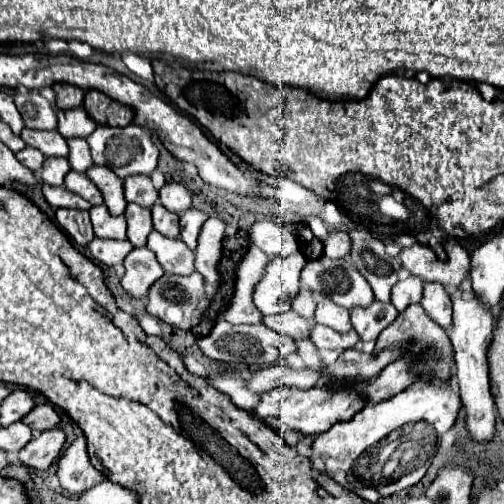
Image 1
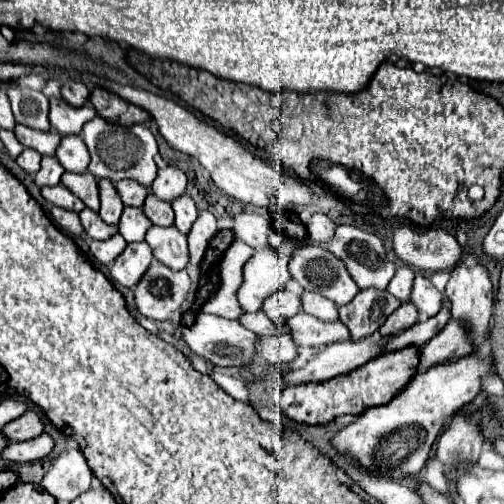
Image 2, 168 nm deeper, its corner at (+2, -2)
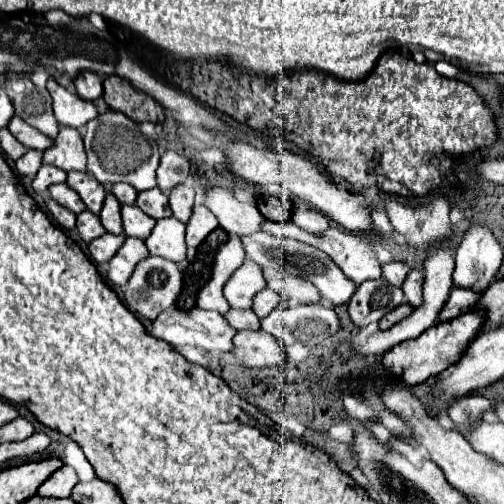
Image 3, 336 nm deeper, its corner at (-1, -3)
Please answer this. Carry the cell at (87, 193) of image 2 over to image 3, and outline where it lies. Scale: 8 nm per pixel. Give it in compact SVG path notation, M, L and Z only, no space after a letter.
M70 171L66 183L80 195L80 199L86 203L88 211L92 211L94 215L100 213L104 197L106 197L106 187L102 183L98 183L86 171Z

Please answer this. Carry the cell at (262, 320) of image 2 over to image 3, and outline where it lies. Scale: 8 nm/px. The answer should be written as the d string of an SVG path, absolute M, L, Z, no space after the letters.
M230 309L226 315L224 315L224 319L236 329L236 331L240 331L240 329L260 329L260 319L250 311L250 309Z

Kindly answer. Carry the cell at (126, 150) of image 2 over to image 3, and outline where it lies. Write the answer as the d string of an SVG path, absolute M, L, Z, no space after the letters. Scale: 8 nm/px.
M120 111L100 113L88 121L84 131L84 147L88 153L88 171L106 187L124 181L138 191L156 187L156 167L160 161L158 145L140 131L140 125Z

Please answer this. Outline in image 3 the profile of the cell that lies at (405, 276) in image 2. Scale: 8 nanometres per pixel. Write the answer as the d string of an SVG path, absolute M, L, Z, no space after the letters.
M392 261L392 263L382 265L382 277L384 277L388 283L396 285L396 287L402 287L404 277L408 275L408 271L410 271L410 267L404 265L404 263L398 263L398 261Z

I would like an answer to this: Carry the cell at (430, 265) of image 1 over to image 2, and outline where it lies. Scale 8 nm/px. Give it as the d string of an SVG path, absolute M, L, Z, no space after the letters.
M401 226L395 230L393 250L405 264L429 272L449 272L457 266L463 252L459 242L445 230L419 230L409 226Z

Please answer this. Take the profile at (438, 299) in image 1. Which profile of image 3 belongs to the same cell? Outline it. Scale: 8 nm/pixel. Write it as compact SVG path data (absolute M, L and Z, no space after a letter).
M412 269L402 285L404 297L412 307L418 307L422 303L422 283L424 283L424 275L416 269Z

